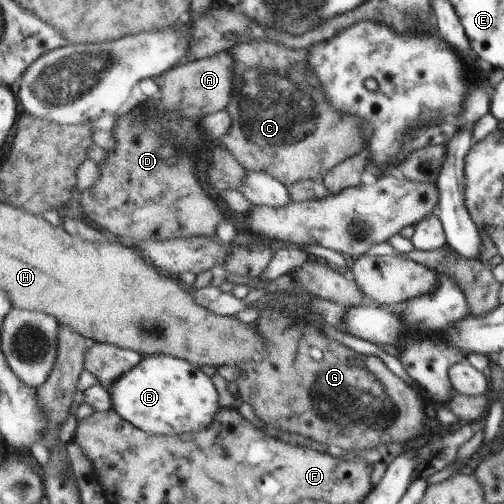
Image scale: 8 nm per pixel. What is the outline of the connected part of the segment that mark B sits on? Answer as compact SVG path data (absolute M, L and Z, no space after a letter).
M149 355L108 389L113 409L148 434L194 435L212 426L221 412L220 390L198 365L170 355Z

